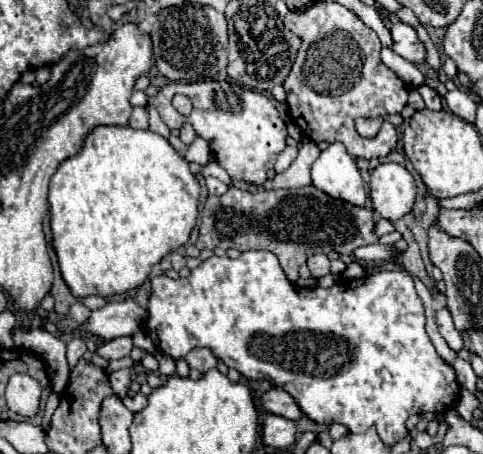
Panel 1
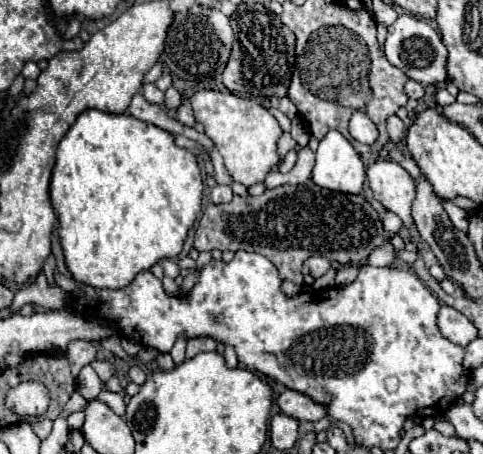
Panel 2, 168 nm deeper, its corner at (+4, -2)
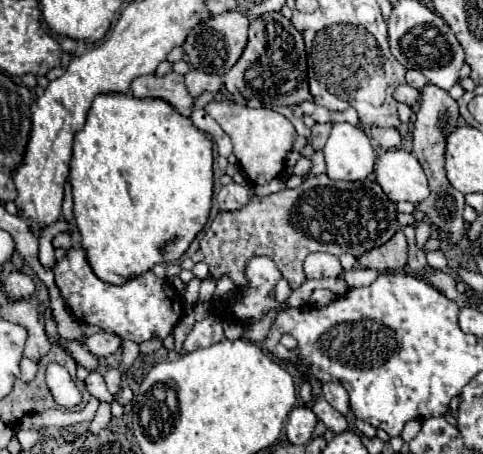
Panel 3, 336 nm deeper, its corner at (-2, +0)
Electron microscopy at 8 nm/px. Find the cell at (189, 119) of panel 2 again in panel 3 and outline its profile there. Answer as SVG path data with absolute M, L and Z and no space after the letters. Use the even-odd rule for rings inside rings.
M190 70L184 76L184 80L186 80L186 90L192 98L198 98L204 92L214 92L216 94L222 86L222 80L218 76L204 74L204 72L198 72L198 70Z

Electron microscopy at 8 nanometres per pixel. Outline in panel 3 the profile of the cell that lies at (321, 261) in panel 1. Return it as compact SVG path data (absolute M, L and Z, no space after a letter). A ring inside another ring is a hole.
M316 252L310 254L304 262L304 272L308 278L334 278L342 274L342 266L340 260L332 254L324 254L324 252Z

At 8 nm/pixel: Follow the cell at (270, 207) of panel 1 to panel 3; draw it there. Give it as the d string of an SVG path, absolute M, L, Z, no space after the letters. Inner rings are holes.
M318 174L318 176L306 178L298 188L292 188L292 190L286 188L276 194L268 194L264 198L252 196L252 200L246 206L242 206L240 210L218 212L214 216L214 220L200 234L200 250L204 252L204 262L210 266L210 274L214 278L228 274L236 286L242 286L244 284L244 262L252 256L264 254L276 262L278 270L290 282L290 286L298 288L306 282L302 264L308 254L330 252L334 256L342 256L348 252L348 254L360 258L364 252L386 244L398 230L400 230L400 224L396 222L394 204L386 198L382 188L374 180L332 182L326 174Z

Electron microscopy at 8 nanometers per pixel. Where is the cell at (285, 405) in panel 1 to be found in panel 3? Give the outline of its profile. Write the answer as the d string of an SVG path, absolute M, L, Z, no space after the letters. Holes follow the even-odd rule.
M328 382L328 384L322 384L320 386L320 394L322 398L332 406L336 408L340 414L348 414L350 412L350 406L348 406L348 392L344 390L344 386L340 386L338 382Z

